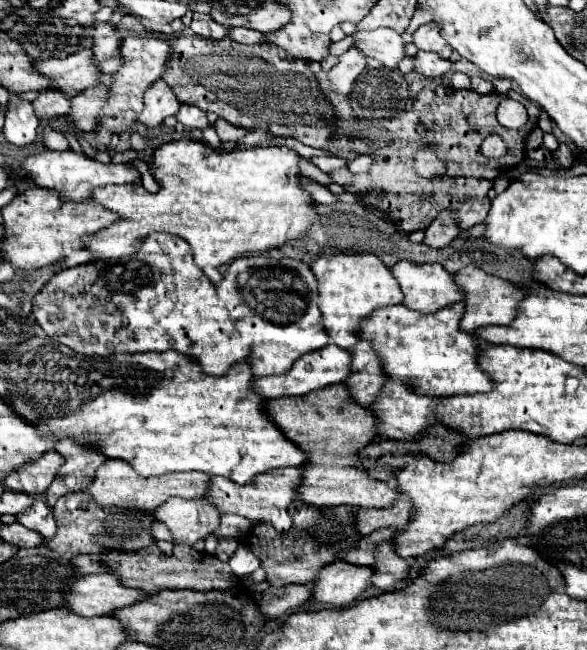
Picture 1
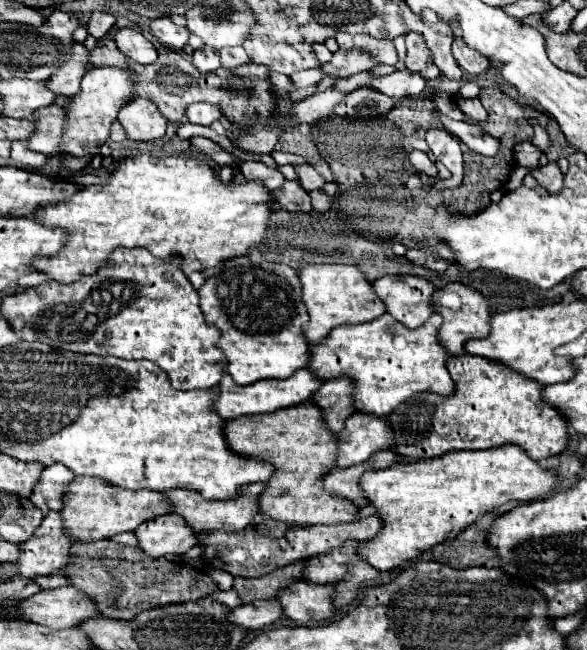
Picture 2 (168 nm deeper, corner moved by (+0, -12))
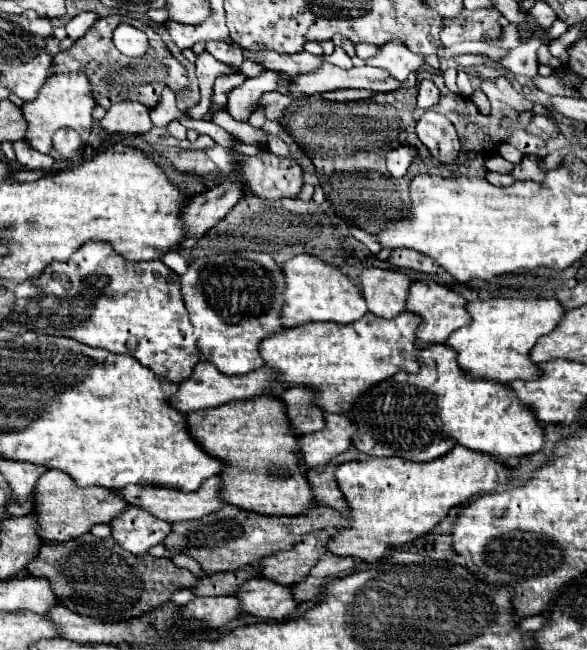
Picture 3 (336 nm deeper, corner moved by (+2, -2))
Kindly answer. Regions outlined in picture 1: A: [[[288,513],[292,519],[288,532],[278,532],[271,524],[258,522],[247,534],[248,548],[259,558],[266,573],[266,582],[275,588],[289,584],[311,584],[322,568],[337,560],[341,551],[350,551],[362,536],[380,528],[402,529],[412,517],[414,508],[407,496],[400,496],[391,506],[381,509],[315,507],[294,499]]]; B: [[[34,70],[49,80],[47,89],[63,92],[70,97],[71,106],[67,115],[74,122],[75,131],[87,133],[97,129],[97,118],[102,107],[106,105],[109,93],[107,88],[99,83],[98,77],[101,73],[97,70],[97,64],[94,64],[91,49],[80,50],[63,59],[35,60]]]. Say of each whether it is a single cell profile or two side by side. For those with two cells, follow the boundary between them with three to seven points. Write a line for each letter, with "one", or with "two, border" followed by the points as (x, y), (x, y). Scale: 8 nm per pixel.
A: two, border (354, 509), (354, 525), (362, 535)
B: two, border (98, 84), (85, 87), (70, 97)

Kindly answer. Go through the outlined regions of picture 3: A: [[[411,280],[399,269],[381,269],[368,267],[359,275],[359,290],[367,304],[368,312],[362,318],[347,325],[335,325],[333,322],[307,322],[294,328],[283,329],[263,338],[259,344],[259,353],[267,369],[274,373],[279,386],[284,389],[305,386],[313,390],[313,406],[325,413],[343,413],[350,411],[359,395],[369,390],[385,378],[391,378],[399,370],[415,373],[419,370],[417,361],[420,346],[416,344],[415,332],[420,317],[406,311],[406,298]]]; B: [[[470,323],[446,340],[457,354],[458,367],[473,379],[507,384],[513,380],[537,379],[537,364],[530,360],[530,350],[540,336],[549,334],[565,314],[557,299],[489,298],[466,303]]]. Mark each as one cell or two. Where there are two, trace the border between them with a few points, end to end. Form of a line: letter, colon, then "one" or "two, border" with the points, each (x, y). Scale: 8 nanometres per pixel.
A: two, border (369, 310), (376, 316), (384, 318), (394, 317), (400, 311), (405, 311)
B: one

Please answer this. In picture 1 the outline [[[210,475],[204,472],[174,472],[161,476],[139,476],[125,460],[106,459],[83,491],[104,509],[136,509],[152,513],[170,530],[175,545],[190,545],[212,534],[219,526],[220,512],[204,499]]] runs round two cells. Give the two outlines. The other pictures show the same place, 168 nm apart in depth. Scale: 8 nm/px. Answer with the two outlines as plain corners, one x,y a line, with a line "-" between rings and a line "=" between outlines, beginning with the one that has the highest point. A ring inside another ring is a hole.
106,459
97,468
94,477
83,491
89,494
93,503
104,509
136,509
153,512
171,497
185,499
204,498
209,488
210,475
204,472
174,472
161,476
139,476
125,460
=
171,497
151,512
170,530
175,545
190,545
212,534
219,526
220,512
204,498

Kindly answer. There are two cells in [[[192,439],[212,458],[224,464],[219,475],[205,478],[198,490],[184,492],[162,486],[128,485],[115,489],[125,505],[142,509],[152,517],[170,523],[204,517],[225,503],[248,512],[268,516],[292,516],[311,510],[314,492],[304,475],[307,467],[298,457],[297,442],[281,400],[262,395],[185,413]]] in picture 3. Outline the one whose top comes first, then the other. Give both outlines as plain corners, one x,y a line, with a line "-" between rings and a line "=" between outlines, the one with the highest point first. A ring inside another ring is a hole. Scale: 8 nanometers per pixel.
262,395
248,400
237,400
185,413
187,430
192,439
212,458
224,464
221,470
220,489
218,495
224,503
237,506
248,512
256,512
268,516
292,516
311,510
314,505
314,492
304,475
307,467
302,466
298,457
297,442
286,417
281,400
273,395
=
219,475
205,478
198,490
188,493
182,490
153,485
128,485
115,489
114,492
117,493
117,497
123,500
125,505
142,509
143,512
150,513
152,517
159,518
161,521
166,521
171,525
173,522
202,518
204,515
213,514
213,511
220,510
222,505
225,505
218,495
220,481

